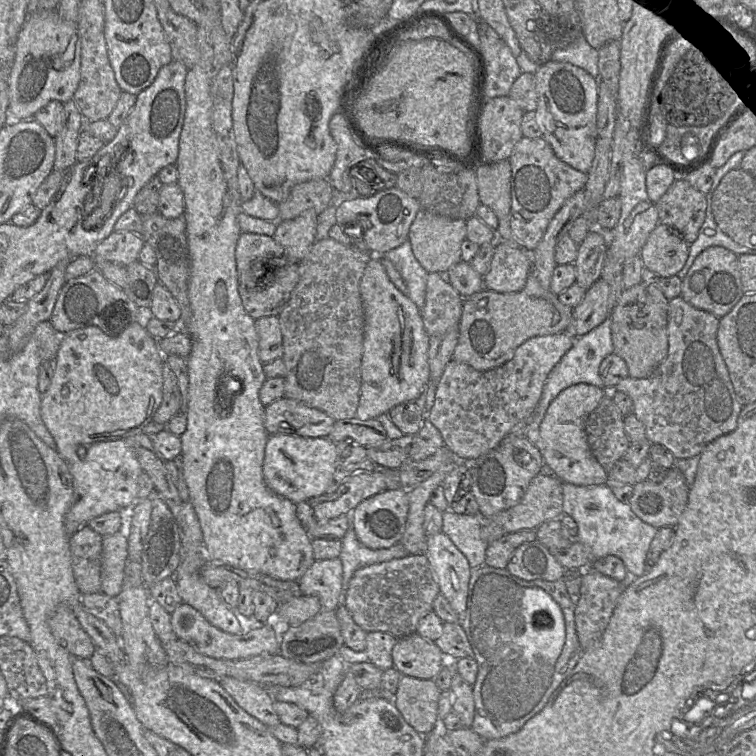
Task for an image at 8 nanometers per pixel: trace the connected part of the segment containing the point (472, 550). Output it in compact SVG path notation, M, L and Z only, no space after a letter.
M450 509L442 513L442 530L465 555L472 569L485 565L488 543L481 536L482 517L460 515Z

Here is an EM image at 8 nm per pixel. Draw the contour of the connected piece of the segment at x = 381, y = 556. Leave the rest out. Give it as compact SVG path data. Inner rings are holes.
M346 514L345 516L348 519L348 528L341 539L342 548L339 556L343 566L343 595L353 574L358 569L372 564L404 558L409 555L407 550L400 543L397 543L390 548L376 550L365 547L356 537L353 528L353 515Z

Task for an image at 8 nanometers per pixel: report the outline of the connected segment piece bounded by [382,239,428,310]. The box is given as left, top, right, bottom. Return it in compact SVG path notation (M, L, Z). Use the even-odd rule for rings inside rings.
M407 239L400 246L382 255L389 259L400 273L409 291L409 298L421 310L425 304L428 272L415 258Z

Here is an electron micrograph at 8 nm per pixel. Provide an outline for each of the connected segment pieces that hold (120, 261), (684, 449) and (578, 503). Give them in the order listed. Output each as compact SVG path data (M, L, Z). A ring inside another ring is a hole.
M113 231L101 241L93 253L96 259L105 259L114 264L128 266L138 261L139 253L146 241L139 235L129 231Z
M682 296L669 300L668 304L668 354L665 360L646 378L626 377L615 387L633 401L633 413L645 426L646 440L667 448L676 459L700 456L704 448L737 427L737 419L743 405L739 402L724 359L717 343L720 319L696 309Z
M563 483L563 513L577 523L577 541L590 548L593 561L614 555L623 561L630 578L637 578L645 573L647 552L658 529L635 515L628 503L618 500L612 487L607 484L578 486Z

